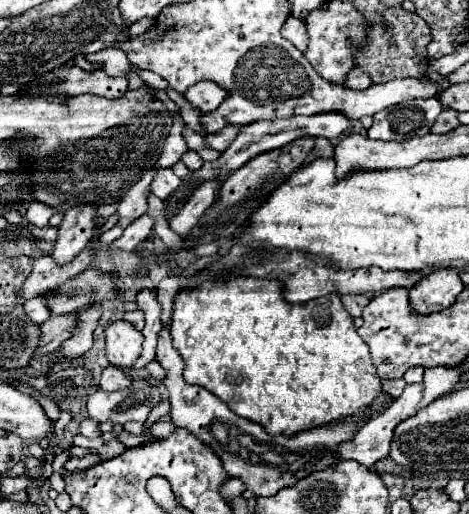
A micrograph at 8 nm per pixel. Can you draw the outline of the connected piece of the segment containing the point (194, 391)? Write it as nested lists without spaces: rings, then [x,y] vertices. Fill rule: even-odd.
[[[161,329],[161,333],[159,333],[157,359],[163,365],[163,369],[167,371],[163,385],[169,389],[171,423],[175,427],[187,429],[189,433],[193,433],[195,437],[205,441],[213,451],[217,451],[217,455],[223,461],[225,471],[231,477],[241,479],[247,485],[247,489],[253,491],[257,497],[271,497],[279,489],[293,487],[297,481],[313,475],[315,471],[323,471],[323,469],[337,465],[341,461],[337,457],[337,447],[345,441],[351,441],[355,437],[355,433],[359,431],[359,427],[365,421],[369,421],[375,413],[379,413],[381,405],[385,405],[391,399],[391,395],[383,391],[373,399],[373,405],[369,405],[369,409],[365,409],[365,411],[357,411],[355,415],[345,417],[345,419],[325,425],[325,427],[301,431],[293,437],[277,435],[271,439],[271,435],[265,433],[265,429],[261,429],[261,425],[237,417],[213,393],[209,393],[203,387],[189,385],[183,379],[183,361],[181,361],[181,355],[173,349],[171,335],[167,329]],[[271,441],[273,441],[273,457],[271,457]]]

